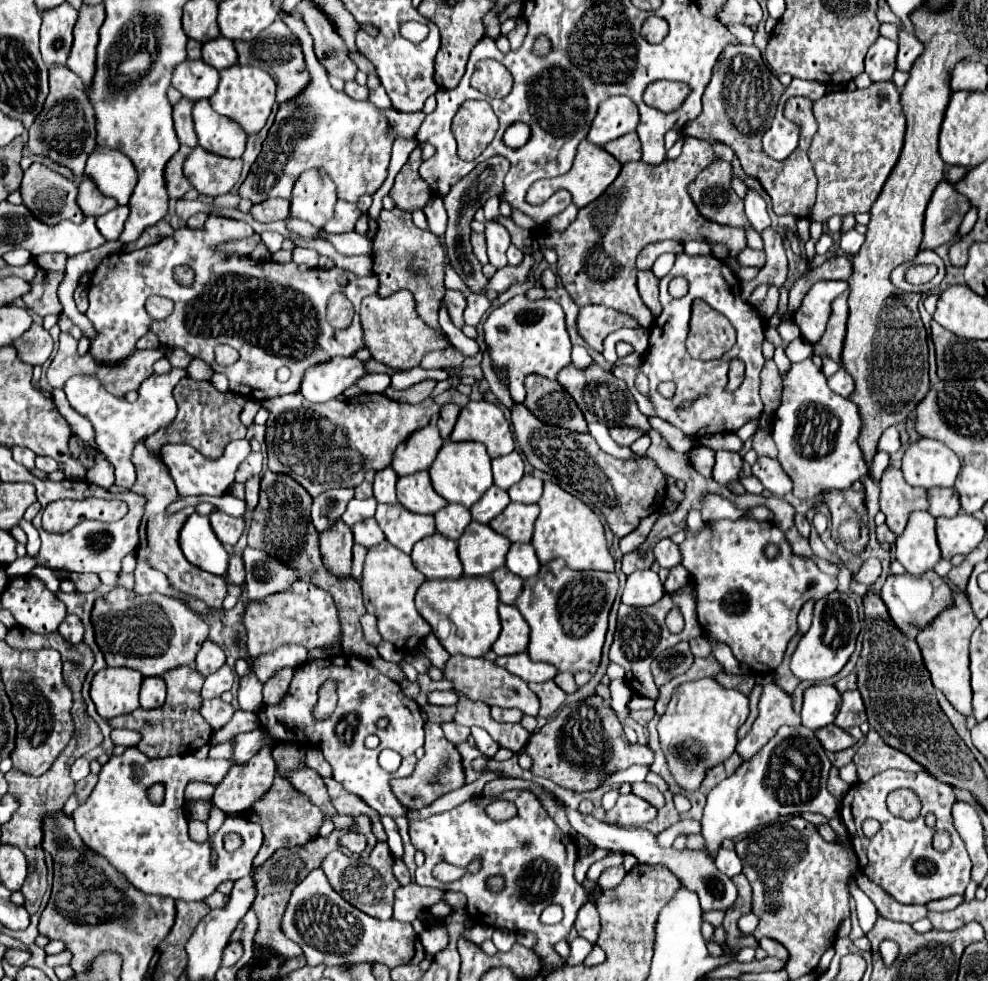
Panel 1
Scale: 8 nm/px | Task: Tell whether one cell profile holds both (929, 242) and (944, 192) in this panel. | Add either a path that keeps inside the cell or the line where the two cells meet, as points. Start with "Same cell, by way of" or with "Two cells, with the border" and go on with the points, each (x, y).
Same cell, by way of (935, 216)

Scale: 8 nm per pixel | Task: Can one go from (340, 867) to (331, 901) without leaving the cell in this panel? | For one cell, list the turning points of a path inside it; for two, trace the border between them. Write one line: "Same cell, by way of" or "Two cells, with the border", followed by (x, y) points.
Two cells, with the border (320, 867), (332, 888), (348, 904), (355, 906), (358, 910), (368, 914), (368, 916), (378, 918), (378, 920), (389, 920), (393, 917)

